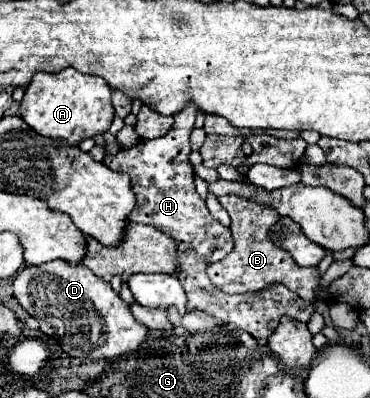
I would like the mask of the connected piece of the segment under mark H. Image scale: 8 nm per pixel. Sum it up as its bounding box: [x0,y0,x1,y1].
[104,101,314,339]

